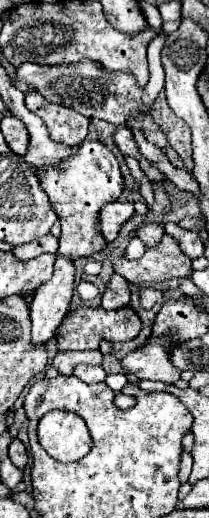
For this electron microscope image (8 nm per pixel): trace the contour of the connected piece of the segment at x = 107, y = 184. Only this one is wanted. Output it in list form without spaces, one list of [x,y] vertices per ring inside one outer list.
[[[84,140],[74,154],[70,154],[68,158],[56,164],[34,168],[34,174],[38,176],[42,190],[48,194],[50,204],[58,214],[58,220],[62,222],[60,248],[56,254],[76,260],[80,256],[90,256],[100,252],[106,246],[106,240],[100,238],[98,220],[96,220],[100,206],[118,200],[124,188],[116,156],[102,142]]]

